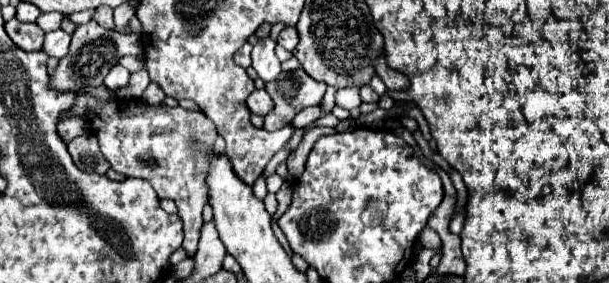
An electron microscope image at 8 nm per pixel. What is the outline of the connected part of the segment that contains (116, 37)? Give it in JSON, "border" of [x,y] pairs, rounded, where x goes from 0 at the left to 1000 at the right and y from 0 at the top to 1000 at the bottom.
{"border":[[[146,71],[143,85],[126,92],[126,106],[120,113],[113,198],[107,198],[107,212],[97,212],[97,233],[94,233],[90,261],[84,269],[90,290],[87,304],[103,311],[103,318],[123,318],[123,325],[136,325],[140,304],[166,304],[176,254],[189,226],[195,226],[195,212],[205,191],[228,198],[232,184],[235,184],[232,134],[209,134],[205,120],[176,106],[176,99],[163,92],[156,71]]]}

